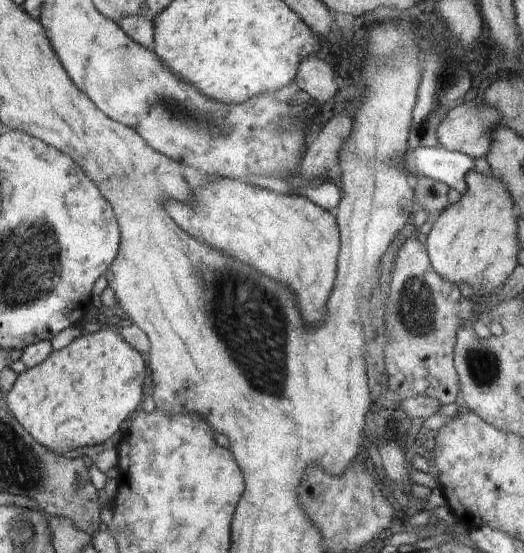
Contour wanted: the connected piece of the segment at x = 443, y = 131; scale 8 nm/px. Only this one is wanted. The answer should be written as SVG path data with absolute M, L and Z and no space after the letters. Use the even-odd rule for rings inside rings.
M460 102L455 107L452 107L440 122L440 126L437 128L438 146L448 150L448 152L461 152L470 156L472 160L486 157L490 144L492 144L492 128L496 124L500 123L500 114L494 110L494 108L486 108L484 104L471 107L472 104L467 102Z

